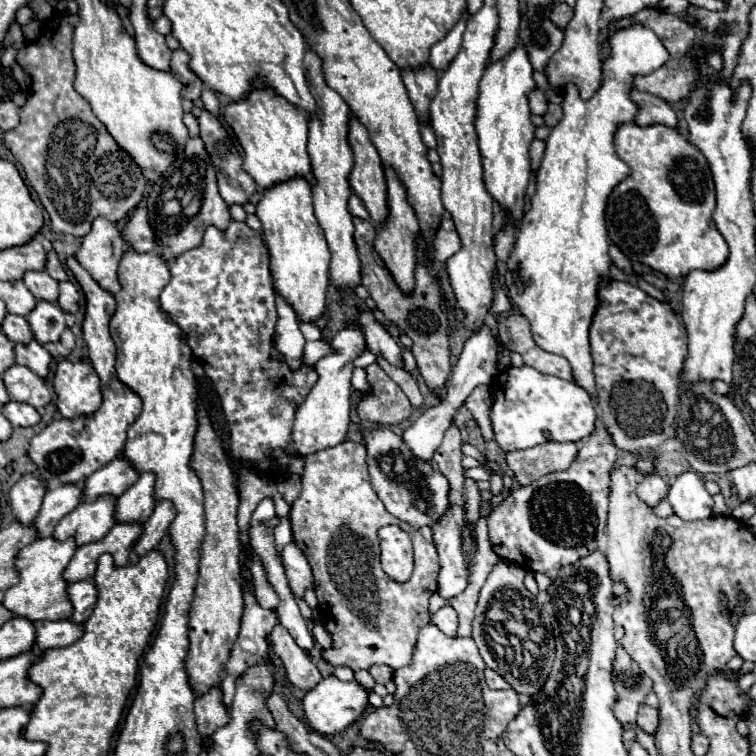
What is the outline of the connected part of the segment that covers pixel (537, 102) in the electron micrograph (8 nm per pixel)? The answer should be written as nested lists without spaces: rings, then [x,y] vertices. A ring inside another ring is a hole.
[[[535,88],[535,92],[531,92],[529,96],[529,104],[531,104],[531,112],[543,116],[547,112],[547,98],[543,94],[541,88]]]

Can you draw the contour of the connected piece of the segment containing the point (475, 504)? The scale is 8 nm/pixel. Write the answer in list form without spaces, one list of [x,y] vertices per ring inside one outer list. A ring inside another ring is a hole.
[[[465,478],[465,496],[467,496],[467,516],[465,520],[475,528],[475,522],[479,518],[479,488],[475,480]]]

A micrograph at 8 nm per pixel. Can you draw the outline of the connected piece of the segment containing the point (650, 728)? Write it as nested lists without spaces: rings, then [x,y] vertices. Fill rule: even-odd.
[[[641,704],[639,712],[637,712],[637,726],[641,730],[645,730],[647,734],[653,734],[655,728],[657,728],[657,724],[659,724],[659,716],[657,714],[659,712],[655,708],[651,708],[647,704]]]

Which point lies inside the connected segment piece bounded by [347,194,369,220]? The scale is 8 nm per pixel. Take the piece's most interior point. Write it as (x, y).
(356, 207)

